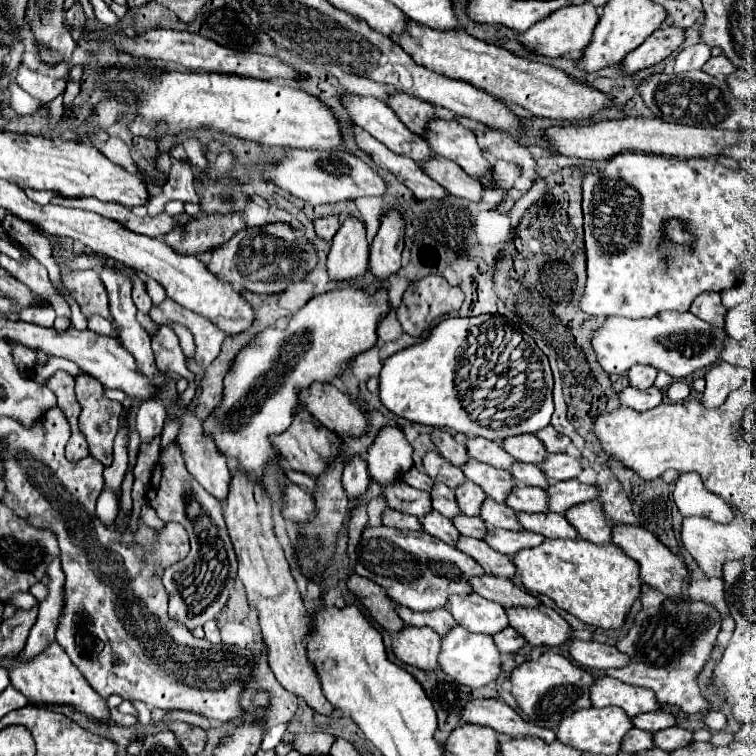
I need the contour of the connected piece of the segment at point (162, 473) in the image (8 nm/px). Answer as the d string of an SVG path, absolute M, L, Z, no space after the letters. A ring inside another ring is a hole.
M176 442L160 454L160 464L154 470L148 488L148 504L158 512L160 520L182 524L190 536L190 554L166 568L162 578L170 596L168 614L170 618L184 622L188 628L204 626L208 620L216 618L230 596L236 578L236 556L226 532L220 502L200 488L184 468L184 458L180 456Z

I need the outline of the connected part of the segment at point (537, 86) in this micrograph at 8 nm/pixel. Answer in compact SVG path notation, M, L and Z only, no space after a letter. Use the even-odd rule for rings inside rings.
M408 20L406 30L402 34L392 34L392 40L400 44L404 52L408 52L416 60L416 64L426 66L444 76L460 78L500 100L510 100L522 106L524 110L528 110L532 116L582 122L582 120L590 120L594 112L612 104L610 98L604 96L604 92L590 88L582 82L574 82L562 70L544 66L540 62L528 62L524 58L518 58L504 48L498 48L494 44L482 42L466 34L464 30L442 32L426 24Z

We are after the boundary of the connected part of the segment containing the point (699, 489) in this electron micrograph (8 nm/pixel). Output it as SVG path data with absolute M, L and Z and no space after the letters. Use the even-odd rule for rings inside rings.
M688 472L678 476L674 484L674 502L682 516L702 516L726 524L734 520L732 508L716 494L700 484L700 476Z

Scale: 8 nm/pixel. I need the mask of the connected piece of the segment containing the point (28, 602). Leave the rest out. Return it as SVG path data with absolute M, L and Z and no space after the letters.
M16 592L16 594L12 594L12 596L8 598L6 604L12 604L14 608L28 610L28 608L32 608L32 604L38 604L38 600L36 600L32 594L28 594L28 592Z

